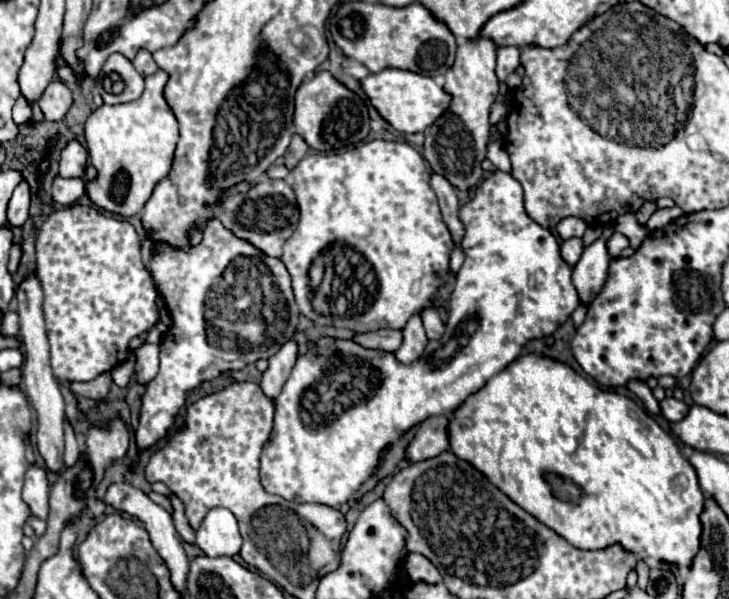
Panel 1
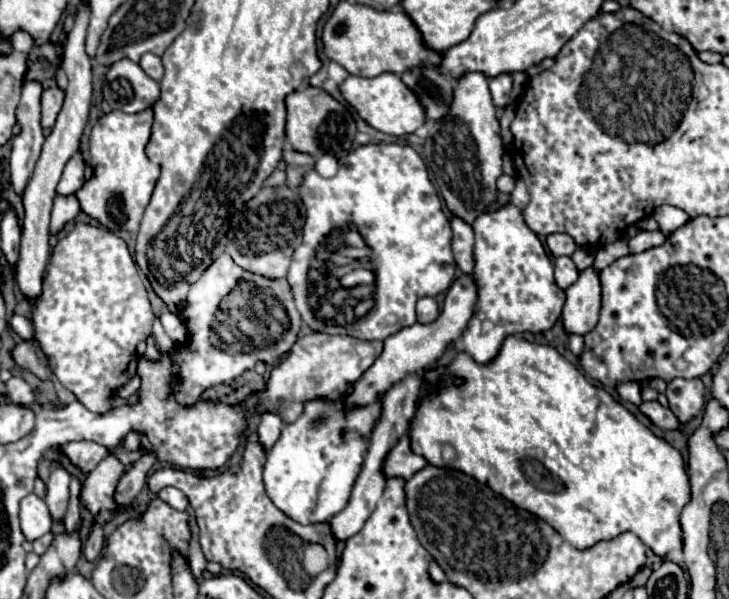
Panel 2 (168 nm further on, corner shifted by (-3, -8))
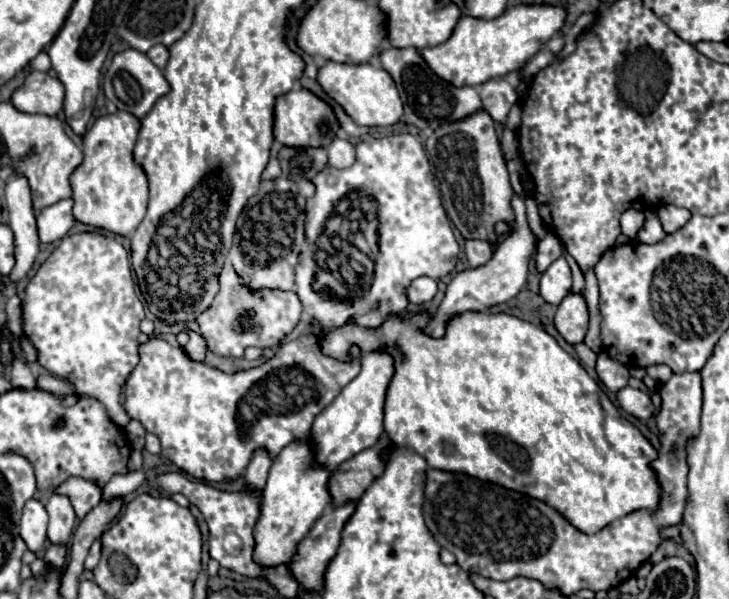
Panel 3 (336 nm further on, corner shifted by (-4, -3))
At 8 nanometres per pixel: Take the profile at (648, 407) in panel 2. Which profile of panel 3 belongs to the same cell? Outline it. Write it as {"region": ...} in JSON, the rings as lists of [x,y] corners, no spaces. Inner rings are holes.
{"region":[[[622,387],[622,389],[616,393],[616,397],[618,397],[620,407],[622,407],[626,413],[638,417],[638,419],[648,419],[648,417],[654,415],[654,405],[652,405],[648,393],[640,391],[640,389]]]}

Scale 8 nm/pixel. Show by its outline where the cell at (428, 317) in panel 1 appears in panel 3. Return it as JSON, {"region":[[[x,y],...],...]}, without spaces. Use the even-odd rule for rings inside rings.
{"region":[[[416,277],[410,287],[408,287],[408,301],[410,303],[416,303],[416,305],[422,305],[426,301],[430,301],[434,295],[436,295],[436,289],[438,289],[438,283],[436,279],[432,277]]]}

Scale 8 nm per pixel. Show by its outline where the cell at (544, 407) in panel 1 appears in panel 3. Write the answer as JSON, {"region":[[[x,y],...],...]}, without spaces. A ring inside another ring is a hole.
{"region":[[[428,311],[406,313],[406,315],[394,313],[394,315],[388,315],[384,319],[384,323],[374,327],[374,329],[366,329],[366,327],[358,325],[354,317],[350,317],[342,327],[332,327],[332,329],[324,329],[316,321],[312,321],[312,325],[316,327],[318,333],[324,331],[324,335],[318,337],[318,347],[328,357],[334,357],[338,361],[350,361],[352,345],[356,345],[362,355],[366,355],[370,351],[386,351],[386,353],[392,355],[392,359],[394,359],[394,375],[392,375],[392,379],[388,383],[386,403],[384,403],[384,431],[386,431],[388,439],[392,443],[404,445],[408,449],[414,449],[416,453],[420,453],[428,461],[428,467],[432,467],[432,469],[450,471],[450,473],[466,473],[466,475],[478,477],[482,481],[490,481],[490,483],[502,485],[506,489],[528,493],[530,497],[546,501],[556,511],[560,511],[574,527],[578,527],[582,533],[588,533],[588,535],[598,533],[600,529],[604,529],[614,519],[628,515],[632,509],[650,509],[650,511],[656,509],[656,505],[660,501],[660,485],[656,481],[656,473],[652,473],[652,469],[650,469],[650,461],[656,459],[656,449],[648,443],[648,439],[630,421],[626,421],[618,413],[618,409],[612,405],[612,401],[606,397],[606,393],[598,387],[598,383],[586,373],[586,369],[574,357],[570,357],[556,343],[556,339],[552,335],[548,335],[542,327],[532,325],[528,321],[522,321],[518,317],[512,317],[508,313],[464,311],[464,313],[454,315],[454,317],[448,319],[444,337],[434,339],[434,337],[424,333],[424,329],[428,327],[430,319],[432,319],[432,315]],[[446,443],[454,445],[454,453],[444,453],[444,445]]]}

